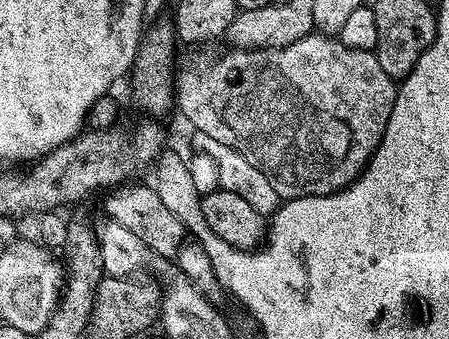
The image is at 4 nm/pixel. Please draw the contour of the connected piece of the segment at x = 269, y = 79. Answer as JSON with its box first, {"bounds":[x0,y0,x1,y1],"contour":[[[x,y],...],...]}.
{"bounds":[173,32,396,200],"contour":[[[311,32],[305,34],[300,40],[296,40],[296,44],[288,44],[284,48],[268,48],[267,50],[256,50],[253,48],[230,48],[230,51],[226,55],[218,54],[215,58],[209,58],[208,55],[202,54],[199,58],[194,58],[191,62],[186,62],[182,67],[177,67],[176,77],[173,79],[174,84],[174,96],[176,99],[177,109],[182,109],[182,114],[191,122],[190,126],[200,132],[206,132],[212,136],[213,140],[218,140],[220,144],[226,144],[236,152],[240,152],[246,157],[252,164],[256,166],[268,178],[271,186],[274,187],[278,193],[279,199],[285,200],[288,198],[303,198],[304,196],[320,196],[321,194],[334,194],[338,190],[343,190],[345,186],[349,186],[359,174],[362,173],[363,166],[369,162],[371,156],[374,155],[374,150],[380,144],[380,140],[384,136],[384,128],[388,124],[388,116],[392,112],[394,107],[394,95],[396,93],[396,82],[395,79],[388,76],[388,72],[384,72],[384,68],[380,68],[380,60],[378,59],[377,53],[372,50],[361,50],[360,48],[354,48],[348,44],[344,44],[342,39],[337,36],[331,36],[329,34],[323,34],[321,32]]]}

